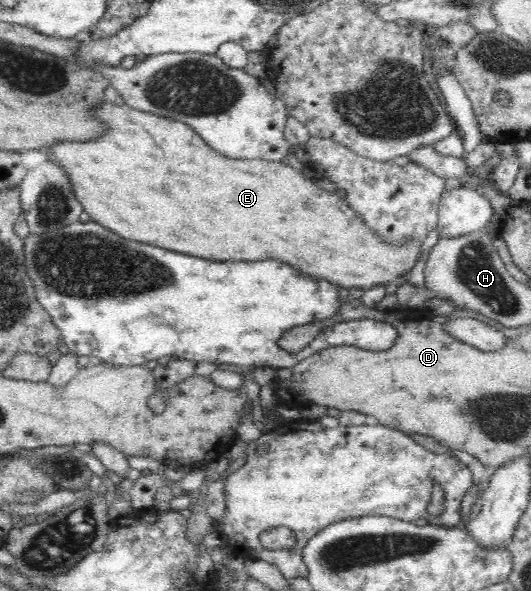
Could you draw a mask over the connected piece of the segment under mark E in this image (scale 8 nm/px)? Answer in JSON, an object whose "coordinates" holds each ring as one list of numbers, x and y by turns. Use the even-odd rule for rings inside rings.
{"coordinates":[[105,101,95,111,96,116,110,126,108,131,100,139,87,143,61,142,59,146,51,147,48,159,65,166,75,196,91,220,97,220,97,224,103,224,127,240,143,240,145,244,157,244,173,252,185,252,207,260,251,262,277,258,299,270,301,275,325,278,330,284,341,286,340,290,347,288,349,291,386,286,399,280,403,274,407,274,409,282,409,272,423,256,423,240,409,238,401,244,385,242,345,198,339,200,336,193,319,188,316,177,306,177,281,161,273,163,227,157,219,150,209,148,205,139,195,134,195,129,188,124,143,112,127,104,115,105]]}

